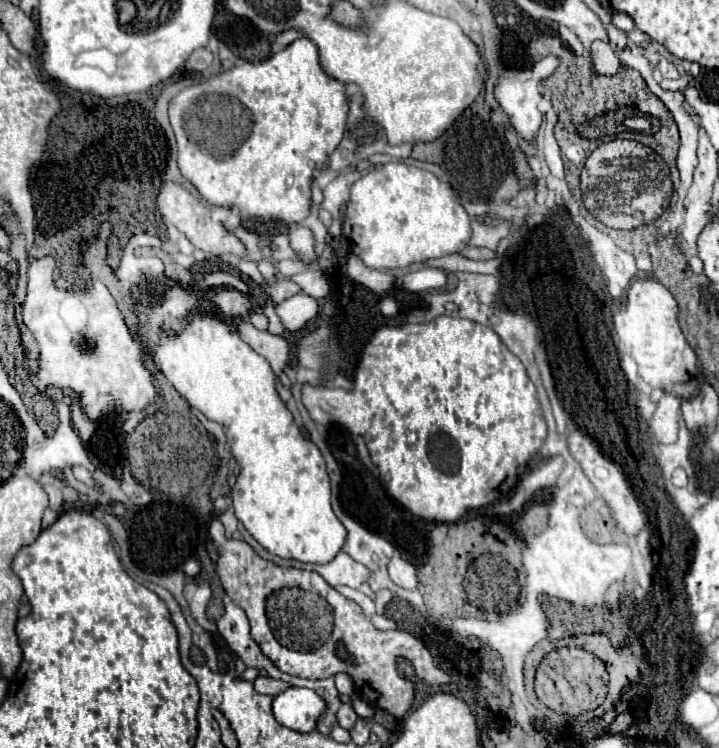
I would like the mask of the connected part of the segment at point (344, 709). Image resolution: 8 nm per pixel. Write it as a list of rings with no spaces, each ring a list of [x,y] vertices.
[[[342,703],[340,709],[338,709],[338,713],[336,713],[336,719],[338,719],[338,725],[340,725],[340,727],[352,729],[352,725],[354,725],[356,719],[358,719],[358,715],[354,713],[354,709],[352,709],[350,703]]]

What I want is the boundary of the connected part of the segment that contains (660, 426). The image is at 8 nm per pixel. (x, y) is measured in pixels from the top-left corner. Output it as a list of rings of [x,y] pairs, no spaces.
[[[662,395],[654,419],[650,421],[650,429],[658,443],[674,443],[678,439],[678,413],[680,399],[674,395]]]

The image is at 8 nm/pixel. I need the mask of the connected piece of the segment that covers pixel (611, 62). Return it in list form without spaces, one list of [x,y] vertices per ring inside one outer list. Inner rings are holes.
[[[594,41],[590,45],[590,59],[592,59],[592,67],[598,75],[616,75],[618,73],[620,59],[608,43],[596,43]]]

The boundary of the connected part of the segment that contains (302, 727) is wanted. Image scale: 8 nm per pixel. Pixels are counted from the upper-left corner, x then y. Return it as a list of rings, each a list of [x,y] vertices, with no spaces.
[[[288,687],[272,701],[276,721],[294,731],[314,731],[324,709],[326,703],[312,689],[302,687]]]

